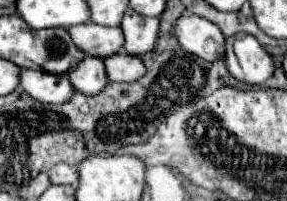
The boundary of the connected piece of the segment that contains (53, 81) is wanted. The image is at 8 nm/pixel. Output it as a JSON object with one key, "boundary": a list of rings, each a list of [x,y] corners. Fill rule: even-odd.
{"boundary":[[[22,70],[20,86],[36,100],[44,104],[64,104],[74,96],[74,88],[68,76],[56,76],[42,70]]]}

